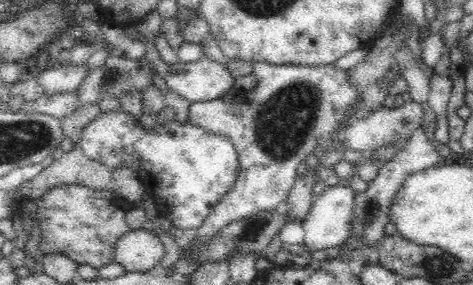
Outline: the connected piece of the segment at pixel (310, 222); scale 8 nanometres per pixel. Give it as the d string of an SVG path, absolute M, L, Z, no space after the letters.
M344 181L337 187L327 187L321 195L313 199L312 207L302 221L304 228L303 241L306 246L306 252L315 253L315 251L325 251L325 249L337 249L351 234L350 226L352 223L352 206L355 191L344 184Z

